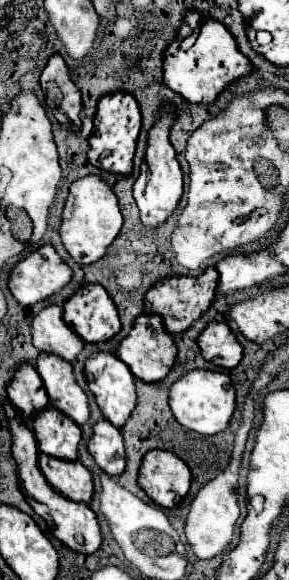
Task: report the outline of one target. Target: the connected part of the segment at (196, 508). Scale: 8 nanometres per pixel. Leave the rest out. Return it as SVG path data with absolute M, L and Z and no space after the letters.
M242 424L236 430L236 434L234 434L234 452L232 452L232 460L228 462L228 468L224 468L224 472L220 472L220 476L212 478L206 486L202 486L198 490L196 498L190 504L190 512L188 512L188 518L186 518L186 538L188 538L188 544L192 548L192 552L198 558L214 558L232 540L234 524L240 516L240 510L238 510L238 504L236 504L238 466L240 466L240 456L242 456L244 442L246 442L246 436L248 436L250 428L252 428L252 424Z

